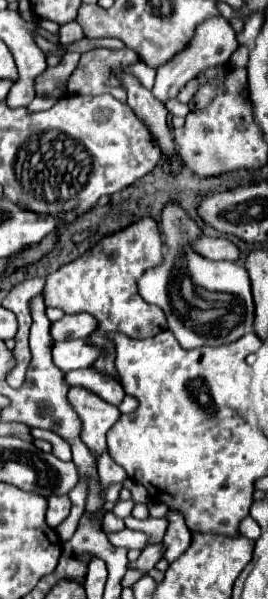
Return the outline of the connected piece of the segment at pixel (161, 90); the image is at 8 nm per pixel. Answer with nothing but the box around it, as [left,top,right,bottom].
[153,16,237,102]

